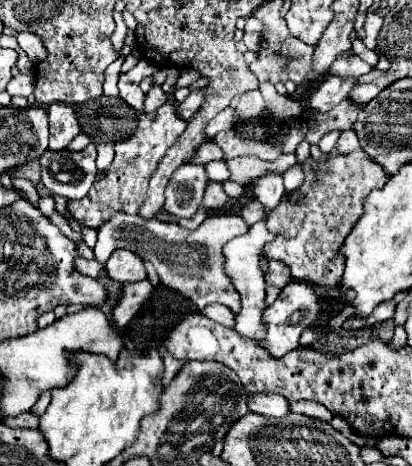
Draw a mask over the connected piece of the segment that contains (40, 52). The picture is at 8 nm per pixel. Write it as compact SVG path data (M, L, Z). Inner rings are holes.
M17 33L17 41L33 65L47 61L47 51L43 49L43 43L39 41L39 37L35 37L35 33Z

